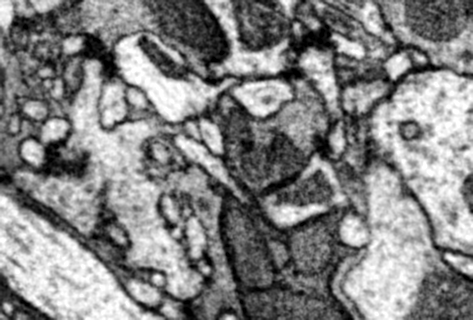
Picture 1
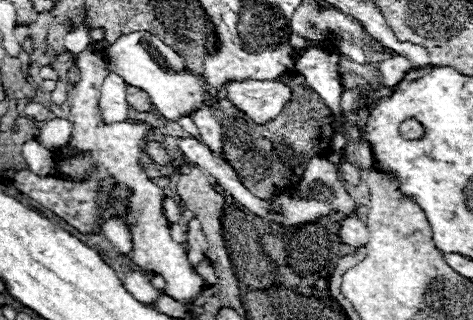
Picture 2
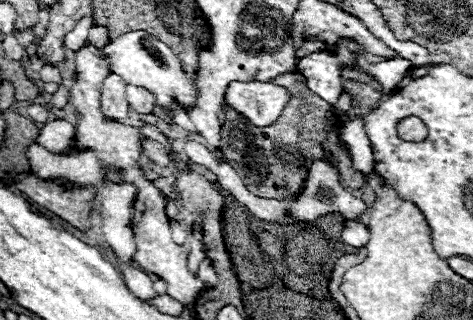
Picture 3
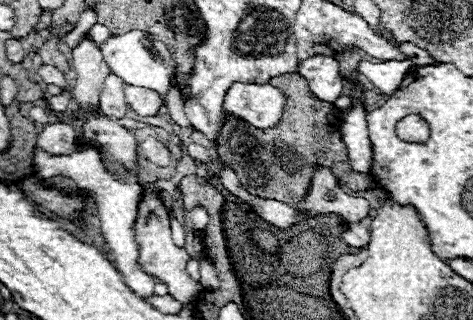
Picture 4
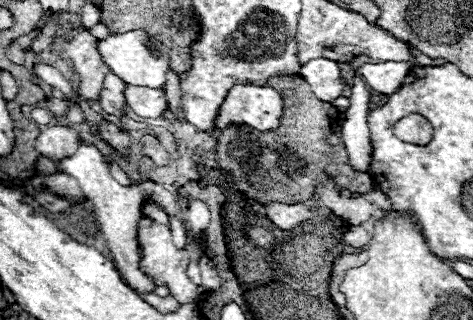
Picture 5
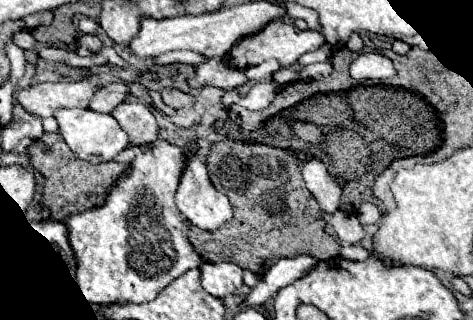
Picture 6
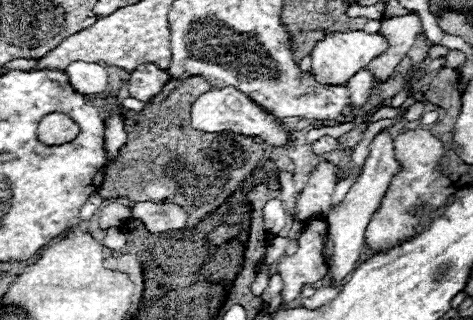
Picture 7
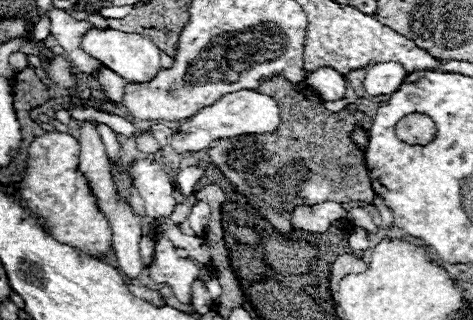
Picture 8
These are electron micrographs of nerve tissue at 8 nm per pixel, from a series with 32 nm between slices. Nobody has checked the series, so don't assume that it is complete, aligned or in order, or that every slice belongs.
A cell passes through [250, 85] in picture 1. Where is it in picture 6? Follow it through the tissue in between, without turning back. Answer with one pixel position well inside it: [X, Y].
[198, 199]

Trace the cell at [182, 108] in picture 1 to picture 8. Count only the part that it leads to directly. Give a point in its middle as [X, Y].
[134, 57]

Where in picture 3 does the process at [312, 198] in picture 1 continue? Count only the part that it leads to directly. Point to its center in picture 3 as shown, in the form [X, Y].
[324, 194]

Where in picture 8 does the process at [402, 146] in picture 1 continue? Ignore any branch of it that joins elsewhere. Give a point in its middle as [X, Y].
[471, 193]

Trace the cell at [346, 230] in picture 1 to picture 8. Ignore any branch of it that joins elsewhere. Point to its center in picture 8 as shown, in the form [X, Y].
[360, 240]

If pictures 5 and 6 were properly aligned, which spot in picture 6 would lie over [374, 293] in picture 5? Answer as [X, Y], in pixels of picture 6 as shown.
[423, 195]

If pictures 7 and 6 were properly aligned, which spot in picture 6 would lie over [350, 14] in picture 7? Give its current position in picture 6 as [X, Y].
[50, 151]

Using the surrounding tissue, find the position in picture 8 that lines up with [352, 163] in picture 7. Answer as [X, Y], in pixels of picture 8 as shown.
[120, 163]

